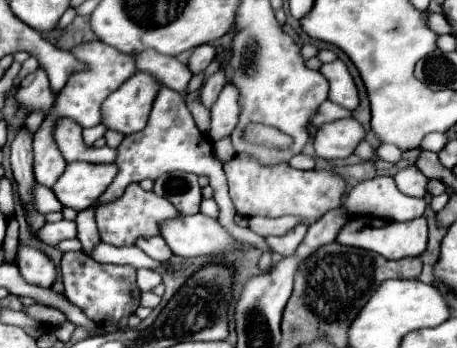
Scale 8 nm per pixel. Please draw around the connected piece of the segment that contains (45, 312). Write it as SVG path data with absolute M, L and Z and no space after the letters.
M32 305L32 307L26 309L26 313L28 313L30 317L34 317L34 319L38 319L40 323L52 325L52 327L58 325L58 323L62 323L62 321L66 321L66 317L64 317L62 311L52 309L52 307L44 307L44 305Z

